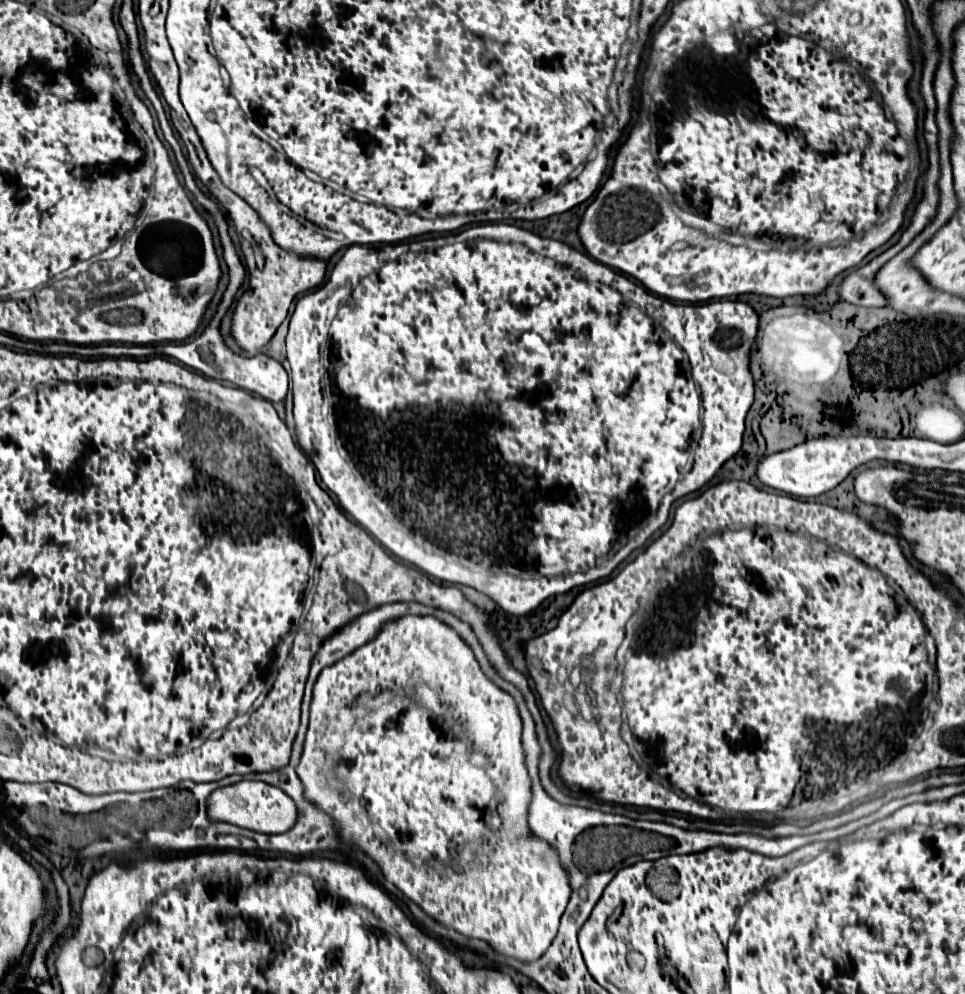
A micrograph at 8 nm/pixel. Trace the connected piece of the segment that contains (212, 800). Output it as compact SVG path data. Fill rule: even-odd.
M240 780L232 786L216 788L210 794L206 806L208 806L210 820L234 824L234 826L248 828L248 830L262 832L262 834L282 834L292 828L292 824L296 822L296 816L298 816L296 806L290 796L286 796L276 786L270 786L266 782L254 782L254 780Z

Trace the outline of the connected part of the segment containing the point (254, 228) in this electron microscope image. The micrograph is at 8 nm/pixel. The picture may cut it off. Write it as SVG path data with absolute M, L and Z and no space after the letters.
M214 180L214 184L210 184L208 188L210 188L212 196L218 200L218 204L226 210L230 220L234 222L236 234L240 238L240 250L246 260L246 270L248 270L250 282L248 282L248 290L242 294L242 298L238 300L236 308L234 308L230 334L232 334L234 342L244 352L254 356L270 342L270 338L274 336L278 326L284 322L288 308L290 308L292 300L296 298L296 294L306 292L324 280L326 262L304 260L304 258L284 252L280 246L276 246L272 242L266 224L258 218L258 214L240 196L236 196L232 190L228 190L224 184L220 184L220 180Z

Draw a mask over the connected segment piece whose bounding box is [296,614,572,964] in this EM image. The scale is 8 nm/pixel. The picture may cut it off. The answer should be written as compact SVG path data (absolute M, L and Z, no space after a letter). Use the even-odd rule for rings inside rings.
M410 614L384 622L378 634L370 642L366 642L364 646L356 648L354 652L350 652L348 656L344 656L342 660L338 660L336 664L320 672L314 684L314 696L310 704L310 724L308 724L296 773L304 784L306 800L316 808L328 808L334 824L342 826L338 830L340 840L348 842L352 848L370 856L382 868L382 874L386 876L386 880L390 880L400 892L404 892L412 902L416 902L430 918L438 920L442 926L456 930L458 934L466 938L480 938L488 946L492 946L498 954L510 956L524 964L538 960L548 950L572 896L570 876L568 876L568 870L562 868L558 860L558 850L550 846L548 842L538 840L538 836L534 836L528 828L528 805L533 795L526 768L526 756L522 747L523 725L516 700L508 692L498 688L482 672L472 648L452 626L448 626L446 622L434 616L410 616ZM418 696L424 696L425 707ZM312 720L324 720L324 724L310 726ZM348 824L354 824L358 828L348 826ZM470 878L482 878L482 880L476 882Z

